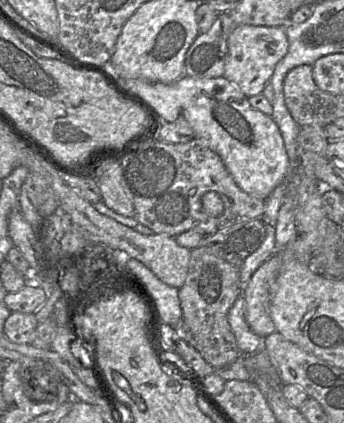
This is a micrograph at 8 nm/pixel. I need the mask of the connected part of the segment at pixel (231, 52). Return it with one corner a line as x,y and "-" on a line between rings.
238,25
231,31
227,46
223,77
249,98
261,94
265,85
270,82
275,66
288,51
288,39
284,27

